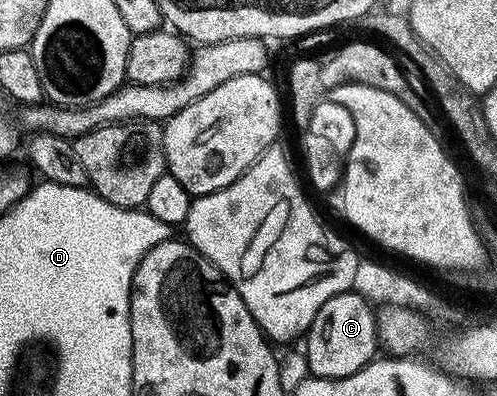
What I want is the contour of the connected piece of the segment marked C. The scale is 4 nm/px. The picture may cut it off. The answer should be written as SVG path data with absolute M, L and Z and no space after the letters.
M350 290L331 298L315 318L304 341L309 368L319 380L346 380L363 371L379 356L378 313L374 305Z

